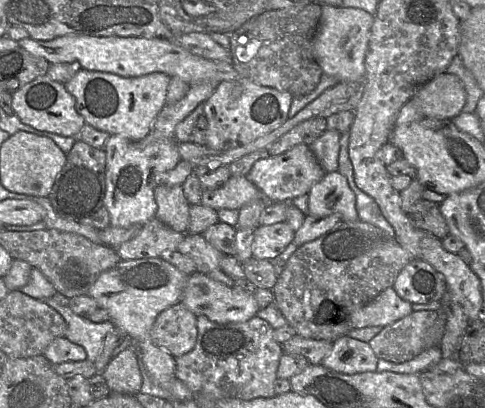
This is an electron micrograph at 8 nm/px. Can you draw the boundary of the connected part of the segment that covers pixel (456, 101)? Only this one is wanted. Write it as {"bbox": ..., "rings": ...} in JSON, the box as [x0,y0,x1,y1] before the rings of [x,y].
{"bbox":[411,73,467,120],"rings":[[[443,73],[423,85],[411,98],[424,117],[452,120],[462,113],[467,99],[462,80]]]}

